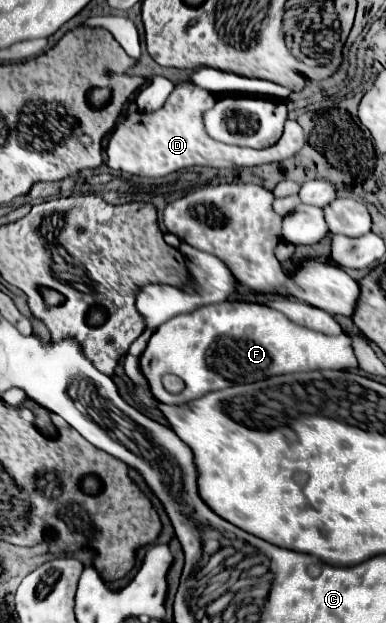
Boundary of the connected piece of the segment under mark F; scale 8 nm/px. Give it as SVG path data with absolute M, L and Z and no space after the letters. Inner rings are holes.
M223 301L205 305L201 309L195 309L185 315L177 315L169 321L165 321L151 337L145 353L141 355L141 371L149 379L153 395L167 405L179 405L189 403L193 399L199 399L201 395L209 391L227 389L231 385L239 383L253 383L267 379L269 375L283 375L283 373L295 373L295 371L313 371L313 369L357 369L357 359L351 347L351 341L345 333L331 337L323 333L315 333L307 327L295 325L279 311L273 311L267 305L261 303L249 303L249 301ZM165 373L175 373L185 381L185 391L179 395L173 395L165 391L161 377Z

